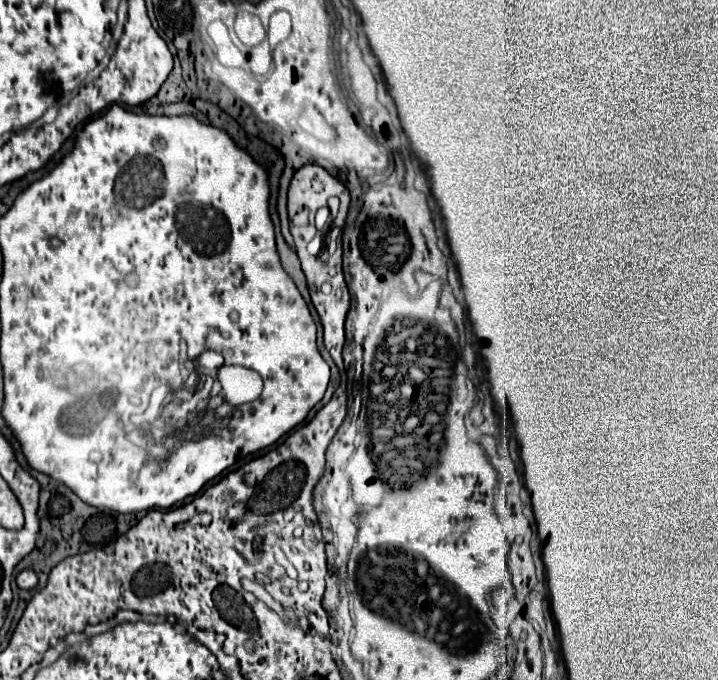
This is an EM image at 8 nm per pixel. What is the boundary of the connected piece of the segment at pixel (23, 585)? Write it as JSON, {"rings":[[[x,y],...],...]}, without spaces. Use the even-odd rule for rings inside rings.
{"rings":[[[24,569],[24,571],[16,577],[16,581],[18,581],[18,587],[20,587],[20,589],[34,589],[34,587],[38,585],[38,575],[36,575],[32,569]]]}

